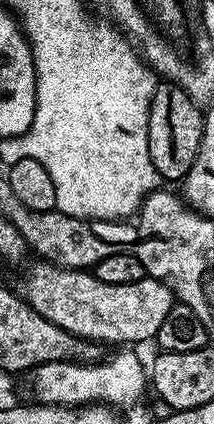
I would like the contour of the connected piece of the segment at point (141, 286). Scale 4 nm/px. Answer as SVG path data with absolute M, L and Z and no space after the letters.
M35 260L26 273L24 300L56 327L64 327L85 341L150 341L157 338L168 311L176 303L174 290L149 275L132 283L100 283L85 269L62 269L48 261Z

